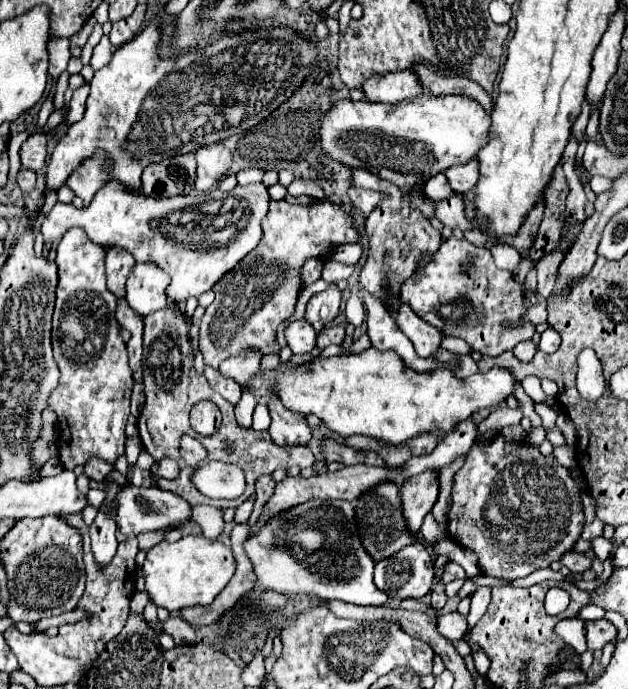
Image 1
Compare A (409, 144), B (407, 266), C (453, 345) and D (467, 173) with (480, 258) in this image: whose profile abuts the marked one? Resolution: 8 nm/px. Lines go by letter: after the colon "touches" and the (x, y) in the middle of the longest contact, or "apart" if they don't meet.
A: apart
B: touches (405, 280)
C: touches (460, 338)
D: apart

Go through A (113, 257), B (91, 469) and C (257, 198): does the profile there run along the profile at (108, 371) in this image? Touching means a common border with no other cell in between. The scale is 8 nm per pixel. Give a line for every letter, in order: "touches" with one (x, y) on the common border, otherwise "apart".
A: touches (105, 276)
B: touches (99, 458)
C: touches (86, 236)

